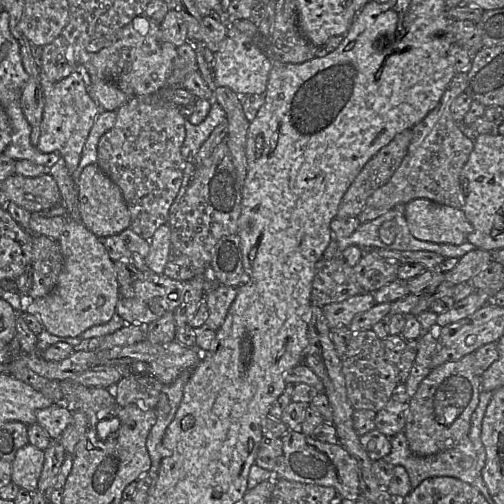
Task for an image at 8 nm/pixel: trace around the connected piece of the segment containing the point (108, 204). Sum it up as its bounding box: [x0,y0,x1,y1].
[76,164,130,239]

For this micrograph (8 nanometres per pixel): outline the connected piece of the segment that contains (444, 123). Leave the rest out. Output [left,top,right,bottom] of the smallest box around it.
[357,73,474,224]

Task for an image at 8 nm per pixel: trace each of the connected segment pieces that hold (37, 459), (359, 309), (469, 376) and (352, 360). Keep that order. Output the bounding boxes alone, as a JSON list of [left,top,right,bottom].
[[11,444,44,493],[322,293,375,329],[404,352,481,456],[340,329,398,412]]

